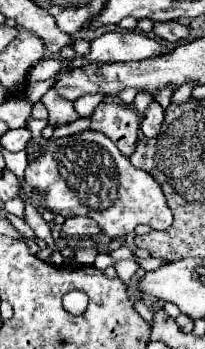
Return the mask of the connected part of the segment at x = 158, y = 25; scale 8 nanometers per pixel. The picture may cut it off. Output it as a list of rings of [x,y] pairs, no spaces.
[[[154,22],[154,32],[170,42],[178,42],[188,36],[188,28],[180,22]]]

